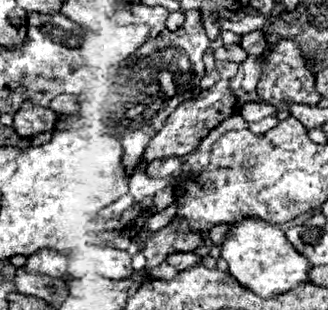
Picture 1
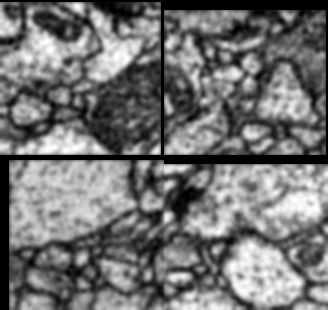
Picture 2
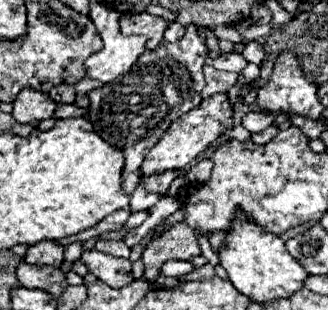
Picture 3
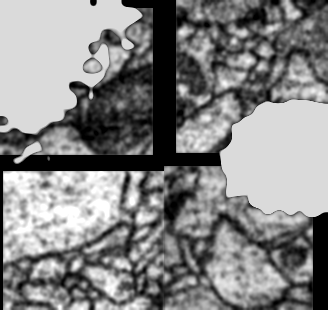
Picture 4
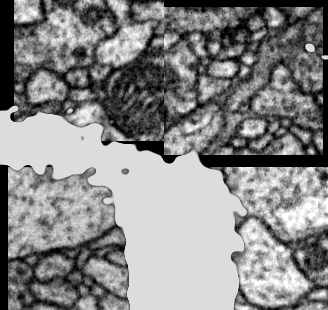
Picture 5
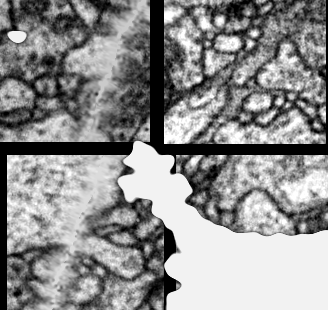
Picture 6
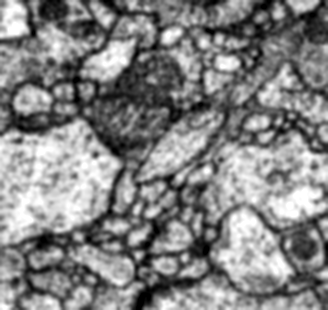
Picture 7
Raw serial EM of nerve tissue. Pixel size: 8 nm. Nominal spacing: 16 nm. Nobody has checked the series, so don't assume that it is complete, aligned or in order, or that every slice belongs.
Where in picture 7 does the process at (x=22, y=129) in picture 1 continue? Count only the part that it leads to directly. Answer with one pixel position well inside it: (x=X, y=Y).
(x=30, y=99)

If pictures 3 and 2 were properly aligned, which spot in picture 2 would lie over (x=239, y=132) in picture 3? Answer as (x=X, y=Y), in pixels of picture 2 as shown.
(x=236, y=142)

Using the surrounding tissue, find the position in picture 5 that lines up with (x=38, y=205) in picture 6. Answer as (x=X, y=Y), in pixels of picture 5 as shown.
(x=42, y=209)

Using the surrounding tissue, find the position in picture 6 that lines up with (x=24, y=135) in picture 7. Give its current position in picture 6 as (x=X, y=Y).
(x=6, y=129)

